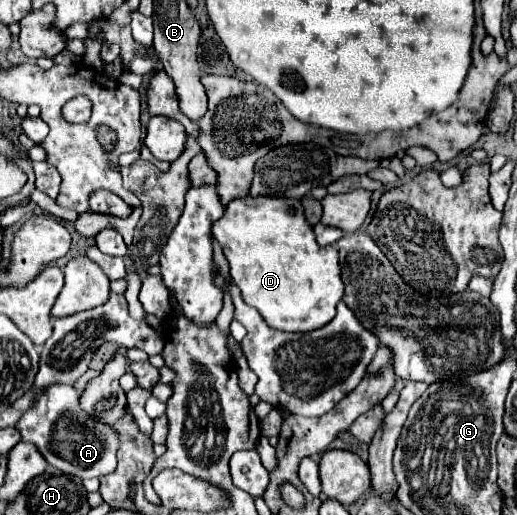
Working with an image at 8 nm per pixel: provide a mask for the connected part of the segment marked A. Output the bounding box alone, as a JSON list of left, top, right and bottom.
[16,387,118,479]

